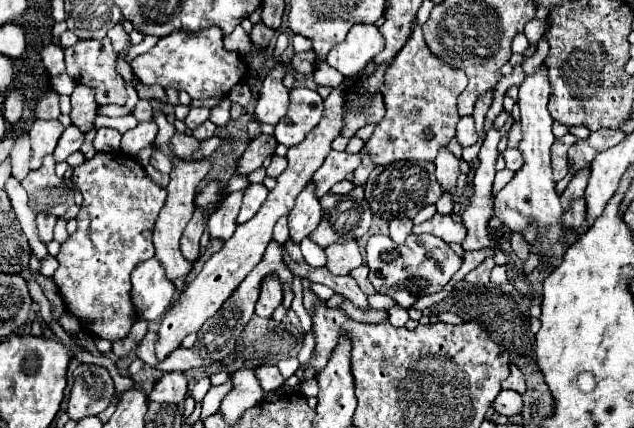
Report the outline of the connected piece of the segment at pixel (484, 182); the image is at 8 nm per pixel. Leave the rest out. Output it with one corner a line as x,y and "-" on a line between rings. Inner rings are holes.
490,129
486,135
478,159
480,165
474,175
474,197
470,207
462,213
462,223
468,231
466,241
462,241
464,251
478,251
478,249
496,249
494,241
490,239
488,231
488,221
494,205
494,195
492,195
492,181
494,181
494,165
498,157
498,141
500,133
496,129

